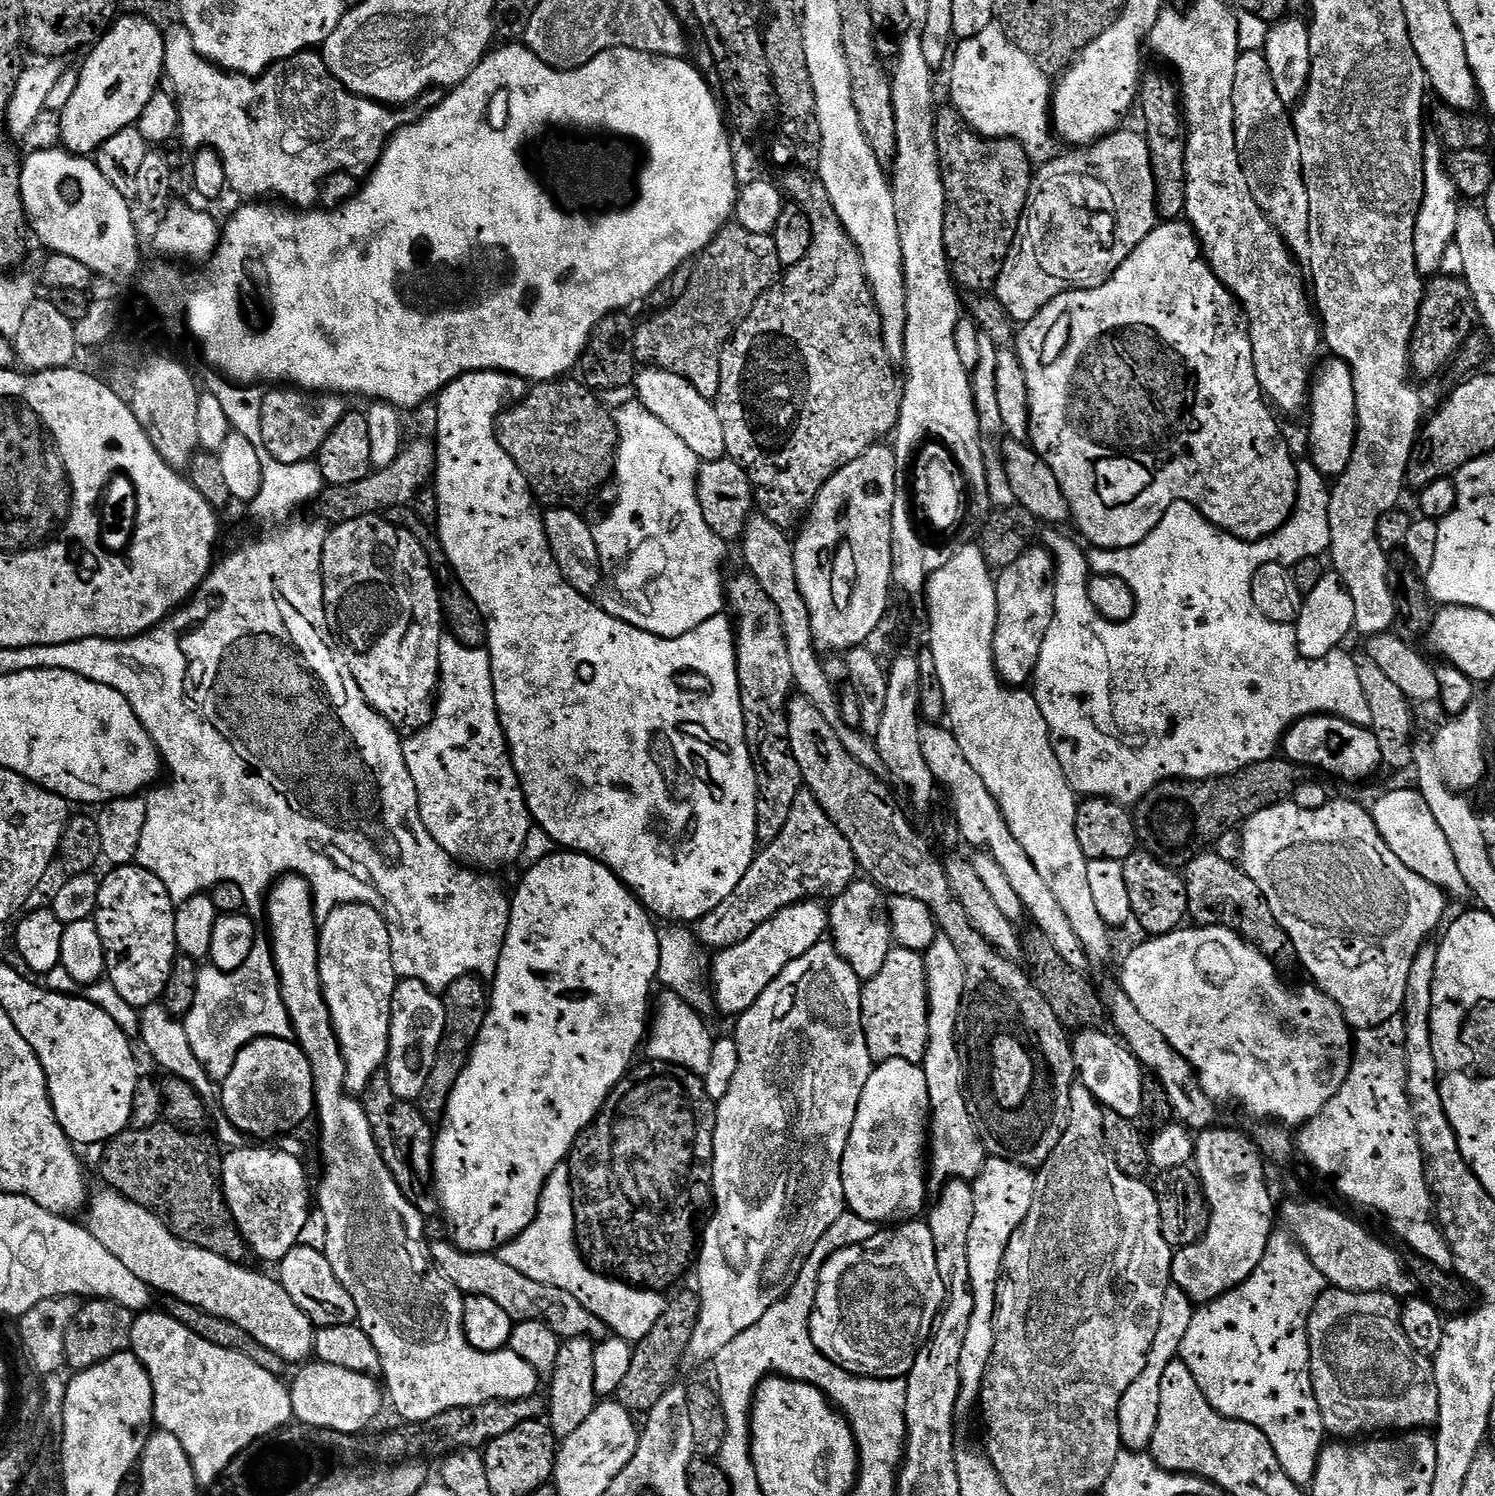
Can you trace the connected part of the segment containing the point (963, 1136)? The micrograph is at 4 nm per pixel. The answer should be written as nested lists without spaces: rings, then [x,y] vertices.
[[[943,934],[923,953],[928,979],[928,1045],[922,1061],[926,1074],[926,1086],[930,1090],[930,1180],[943,1186],[950,1180],[972,1182],[984,1169],[986,1153],[980,1133],[968,1109],[968,1097],[964,1082],[964,1067],[960,1050],[956,1046],[956,1027],[962,1006],[962,994],[966,986],[966,966],[954,950],[954,942]]]

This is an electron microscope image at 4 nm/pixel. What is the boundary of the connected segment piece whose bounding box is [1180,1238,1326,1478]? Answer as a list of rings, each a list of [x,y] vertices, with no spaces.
[[[1272,1238],[1261,1264],[1245,1281],[1193,1311],[1190,1330],[1186,1330],[1186,1338],[1182,1338],[1180,1356],[1191,1368],[1202,1394],[1209,1398],[1220,1396],[1218,1407],[1226,1419],[1241,1420],[1261,1428],[1266,1438],[1275,1443],[1276,1452],[1282,1458],[1300,1455],[1295,1475],[1308,1478],[1315,1473],[1316,1462],[1326,1444],[1322,1414],[1312,1389],[1308,1349],[1308,1316],[1314,1302],[1325,1292],[1326,1281],[1295,1239],[1287,1239]]]

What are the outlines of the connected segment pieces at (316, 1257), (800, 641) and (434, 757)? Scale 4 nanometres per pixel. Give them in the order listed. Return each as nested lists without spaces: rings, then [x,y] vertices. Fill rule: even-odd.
[[[301,1246],[294,1247],[280,1261],[278,1269],[280,1285],[286,1290],[286,1294],[290,1294],[290,1298],[294,1298],[294,1306],[305,1312],[316,1328],[357,1323],[354,1298],[350,1298],[346,1286],[338,1282],[338,1274],[334,1274],[334,1266],[330,1266],[323,1252]]]
[[[753,514],[748,520],[748,525],[744,527],[742,545],[744,544],[744,564],[743,567],[751,572],[752,577],[766,590],[766,596],[778,606],[778,614],[782,618],[782,628],[786,634],[786,646],[790,650],[790,668],[792,670],[792,680],[794,688],[801,696],[807,700],[817,710],[822,713],[822,718],[834,726],[838,734],[838,742],[846,746],[846,754],[854,758],[866,770],[880,774],[885,771],[882,762],[882,754],[878,752],[875,739],[869,733],[853,726],[848,728],[844,721],[844,712],[840,709],[840,696],[836,693],[836,688],[832,685],[832,680],[828,677],[828,672],[824,669],[822,653],[814,642],[814,630],[810,626],[810,610],[806,606],[806,598],[802,598],[802,590],[798,586],[798,574],[796,573],[796,549],[793,541],[788,540],[789,533],[770,522],[762,514]]]
[[[448,634],[440,642],[440,682],[438,685],[438,699],[434,704],[434,715],[431,722],[424,728],[419,729],[415,734],[409,735],[404,740],[404,757],[406,766],[410,770],[410,778],[414,778],[414,786],[418,790],[418,802],[420,803],[420,813],[422,820],[426,822],[426,830],[450,854],[453,860],[461,865],[473,870],[496,870],[492,868],[504,868],[507,864],[512,864],[521,859],[523,847],[526,845],[526,836],[534,825],[532,815],[528,812],[528,803],[524,797],[524,792],[520,788],[520,779],[512,765],[512,754],[508,750],[508,739],[504,737],[504,731],[500,725],[500,715],[496,709],[496,699],[494,698],[494,678],[492,677],[492,656],[487,647],[471,648],[466,646],[455,636]]]

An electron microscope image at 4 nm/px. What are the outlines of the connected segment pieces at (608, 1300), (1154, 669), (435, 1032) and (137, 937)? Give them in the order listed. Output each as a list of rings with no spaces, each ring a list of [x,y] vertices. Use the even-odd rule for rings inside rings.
[[[567,1167],[552,1171],[540,1195],[540,1210],[534,1222],[521,1236],[515,1236],[498,1249],[498,1255],[506,1266],[534,1278],[539,1284],[549,1284],[558,1290],[566,1290],[590,1310],[590,1314],[601,1318],[608,1316],[660,1317],[666,1307],[666,1300],[656,1290],[635,1287],[619,1278],[593,1270],[576,1247],[576,1219],[572,1202],[572,1180]]]
[[[1304,470],[1296,473],[1296,505],[1292,511],[1292,517],[1281,526],[1274,534],[1270,534],[1261,540],[1239,540],[1237,536],[1232,536],[1229,532],[1223,532],[1220,528],[1216,528],[1213,524],[1205,518],[1201,512],[1193,506],[1190,502],[1179,500],[1170,505],[1166,510],[1166,514],[1158,522],[1158,526],[1154,526],[1154,530],[1150,530],[1150,534],[1146,534],[1146,538],[1142,538],[1142,542],[1138,542],[1133,548],[1097,548],[1089,551],[1088,560],[1084,557],[1084,552],[1067,536],[1066,533],[1060,532],[1059,527],[1048,526],[1042,532],[1043,547],[1048,549],[1052,560],[1056,563],[1056,589],[1054,590],[1054,614],[1050,622],[1050,630],[1046,630],[1046,638],[1042,642],[1042,654],[1038,654],[1038,666],[1034,673],[1034,695],[1038,706],[1042,710],[1042,718],[1046,718],[1046,726],[1048,732],[1052,735],[1052,745],[1054,746],[1054,754],[1058,758],[1058,762],[1064,771],[1064,777],[1068,779],[1068,784],[1073,792],[1079,794],[1081,797],[1087,798],[1089,796],[1107,796],[1109,800],[1117,800],[1120,804],[1125,806],[1135,806],[1140,803],[1140,800],[1145,794],[1151,790],[1156,784],[1160,784],[1164,780],[1212,780],[1215,776],[1230,776],[1233,772],[1240,772],[1247,764],[1257,764],[1263,760],[1273,759],[1277,755],[1278,749],[1281,747],[1285,733],[1292,725],[1299,722],[1299,720],[1306,719],[1308,716],[1340,716],[1342,719],[1356,723],[1360,727],[1367,728],[1371,722],[1370,702],[1367,701],[1367,694],[1362,690],[1361,679],[1358,678],[1358,670],[1355,668],[1355,662],[1351,655],[1344,653],[1344,650],[1337,650],[1330,654],[1324,655],[1322,658],[1307,660],[1306,657],[1300,655],[1298,650],[1298,642],[1296,641],[1296,629],[1291,624],[1283,624],[1282,622],[1270,622],[1270,618],[1266,618],[1266,614],[1262,614],[1262,610],[1258,610],[1258,606],[1254,606],[1254,598],[1252,597],[1252,579],[1258,568],[1266,566],[1267,564],[1283,564],[1285,566],[1293,566],[1292,564],[1300,564],[1303,560],[1308,560],[1311,556],[1325,555],[1330,546],[1330,484],[1327,479],[1320,478],[1312,480],[1308,484],[1308,476]],[[1088,564],[1093,569],[1091,570],[1095,575],[1113,575],[1116,578],[1122,578],[1128,587],[1135,589],[1136,606],[1130,619],[1124,622],[1108,621],[1107,618],[1100,616],[1098,610],[1091,604],[1088,597],[1088,582],[1090,579],[1090,571],[1088,572]]]
[[[401,979],[397,983],[392,999],[386,1071],[390,1087],[399,1098],[419,1101],[422,1090],[426,1090],[426,1078],[430,1078],[430,1070],[434,1070],[445,1026],[444,1002],[433,989],[427,988],[421,980]]]
[[[130,863],[113,867],[111,871],[108,877],[104,876],[100,881],[94,915],[106,954],[106,980],[114,986],[114,990],[118,990],[118,994],[122,994],[122,998],[126,998],[126,1002],[130,1002],[130,1006],[143,1010],[163,997],[172,964],[178,955],[174,934],[177,905],[172,903],[162,878],[158,878],[150,870]]]

